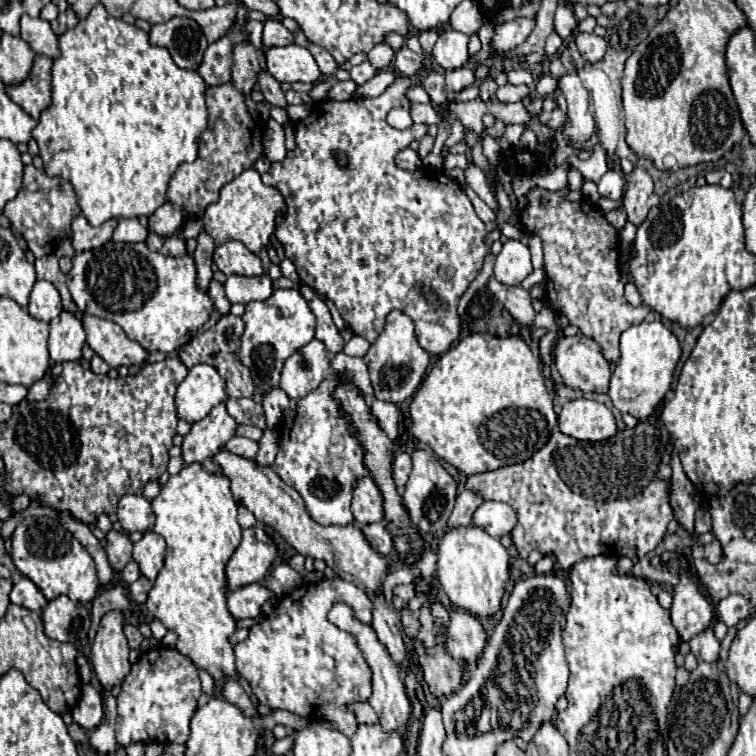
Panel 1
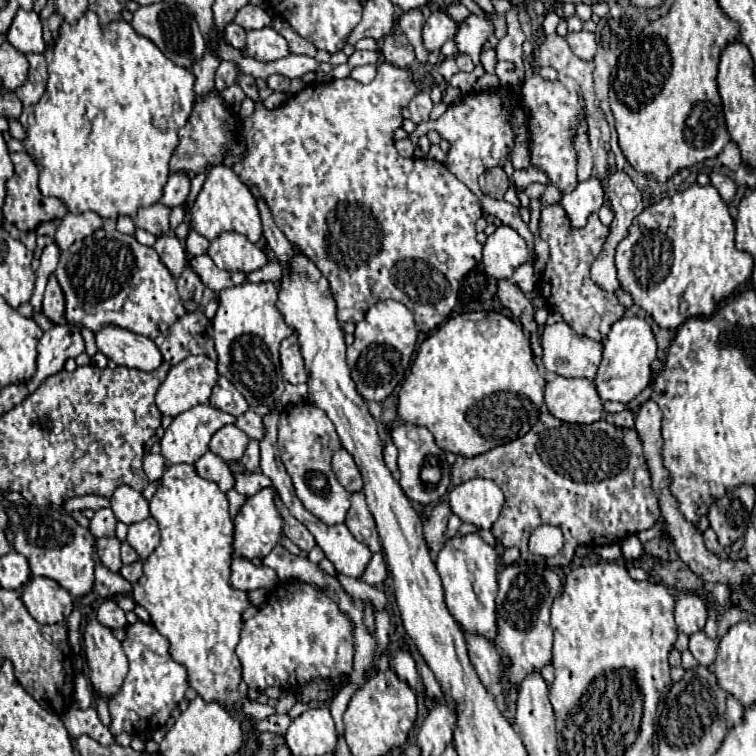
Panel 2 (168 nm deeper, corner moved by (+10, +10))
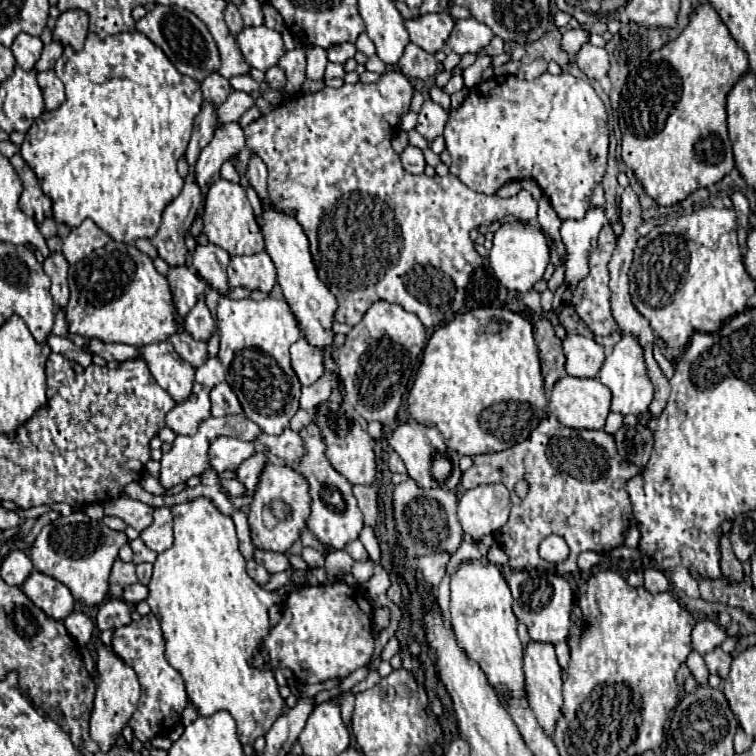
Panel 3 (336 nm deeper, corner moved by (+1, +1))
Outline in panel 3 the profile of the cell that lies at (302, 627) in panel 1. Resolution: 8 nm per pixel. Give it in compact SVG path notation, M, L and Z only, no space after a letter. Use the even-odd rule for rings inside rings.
M335 583L329 587L317 585L317 587L303 587L293 591L285 605L283 605L283 617L281 621L269 631L269 635L259 643L259 653L249 661L251 667L263 667L271 665L273 669L285 667L291 669L296 679L304 684L316 684L327 679L345 679L353 671L365 667L375 651L375 637L371 627L371 611L367 599L361 597L361 603L357 601L357 595L343 583Z

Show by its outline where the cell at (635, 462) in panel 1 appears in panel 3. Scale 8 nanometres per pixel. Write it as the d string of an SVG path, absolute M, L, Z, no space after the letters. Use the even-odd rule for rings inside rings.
M547 415L539 427L523 443L499 453L477 455L473 467L461 477L463 489L473 489L483 483L503 483L511 493L511 515L509 521L497 531L495 541L509 557L509 567L515 571L531 571L543 565L537 553L541 539L555 533L561 535L571 553L569 559L559 563L555 569L559 575L579 577L577 557L583 551L595 551L601 555L611 553L623 545L625 531L635 527L633 507L625 483L633 475L641 475L643 467L625 461L615 447L613 435L605 431L577 431L561 425L555 415ZM527 481L529 491L519 499L515 483Z

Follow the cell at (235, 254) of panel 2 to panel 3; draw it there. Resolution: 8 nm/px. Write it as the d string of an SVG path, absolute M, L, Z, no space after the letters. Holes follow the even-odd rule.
M265 251L245 257L243 255L231 257L227 275L231 287L247 287L249 291L259 289L265 293L269 293L277 281L277 273L273 271L273 261Z

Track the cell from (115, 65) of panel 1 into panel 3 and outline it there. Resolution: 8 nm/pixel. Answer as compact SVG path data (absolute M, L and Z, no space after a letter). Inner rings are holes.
M133 31L133 33L119 33L119 35L111 35L105 39L99 39L97 33L89 33L85 39L85 45L81 51L75 51L73 47L65 45L61 59L57 61L53 69L63 85L65 85L65 103L55 109L55 111L45 111L39 119L33 121L33 125L27 131L27 137L21 145L21 157L29 163L29 167L35 171L35 175L41 181L41 189L47 197L51 197L53 201L53 219L57 223L67 223L69 227L77 227L85 221L85 217L93 219L95 225L99 229L103 229L111 239L115 241L125 241L125 243L133 243L135 239L141 237L153 237L159 229L161 223L161 213L163 209L181 193L181 187L185 185L185 181L181 179L181 175L177 173L177 161L183 157L185 147L191 139L191 131L193 131L193 119L201 109L201 101L203 101L203 93L201 93L201 85L187 77L181 75L177 71L177 67L167 59L167 55L161 51L161 47L157 47L151 39L147 39L143 33Z

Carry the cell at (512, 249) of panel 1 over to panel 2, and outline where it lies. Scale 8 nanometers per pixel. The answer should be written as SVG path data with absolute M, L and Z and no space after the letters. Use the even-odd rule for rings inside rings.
M498 226L484 244L484 270L496 280L508 280L528 260L526 242L510 226Z

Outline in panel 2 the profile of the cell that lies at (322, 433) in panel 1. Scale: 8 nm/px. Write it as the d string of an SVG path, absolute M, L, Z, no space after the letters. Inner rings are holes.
M308 402L286 406L278 420L278 442L280 458L288 474L292 476L296 496L300 498L304 508L328 526L342 524L350 508L350 492L344 490L330 466L332 454L340 448L340 438L324 410L316 410L316 406Z

